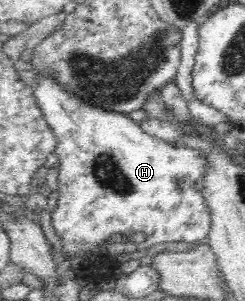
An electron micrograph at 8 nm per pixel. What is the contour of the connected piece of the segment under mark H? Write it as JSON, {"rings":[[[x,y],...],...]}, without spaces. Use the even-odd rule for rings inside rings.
{"rings":[[[38,74],[36,78],[35,98],[55,134],[55,153],[60,160],[57,207],[52,213],[52,225],[61,240],[63,254],[68,259],[85,261],[85,266],[80,270],[81,276],[89,281],[95,279],[96,283],[102,279],[116,279],[110,271],[120,270],[115,259],[117,255],[129,255],[161,243],[195,243],[207,240],[212,231],[212,211],[204,195],[206,176],[210,171],[206,153],[189,147],[175,147],[161,141],[143,131],[139,123],[129,116],[83,103],[78,97],[67,93],[52,78]],[[137,233],[143,233],[147,239],[141,243],[109,242],[109,237],[117,234],[127,238]]]}

